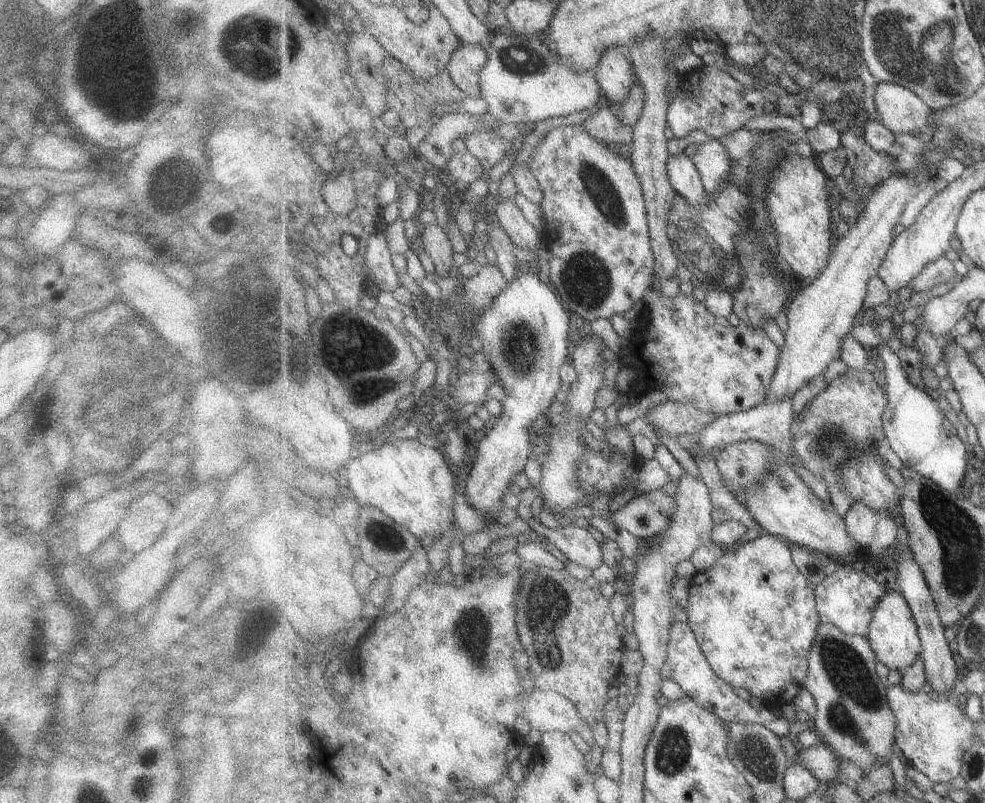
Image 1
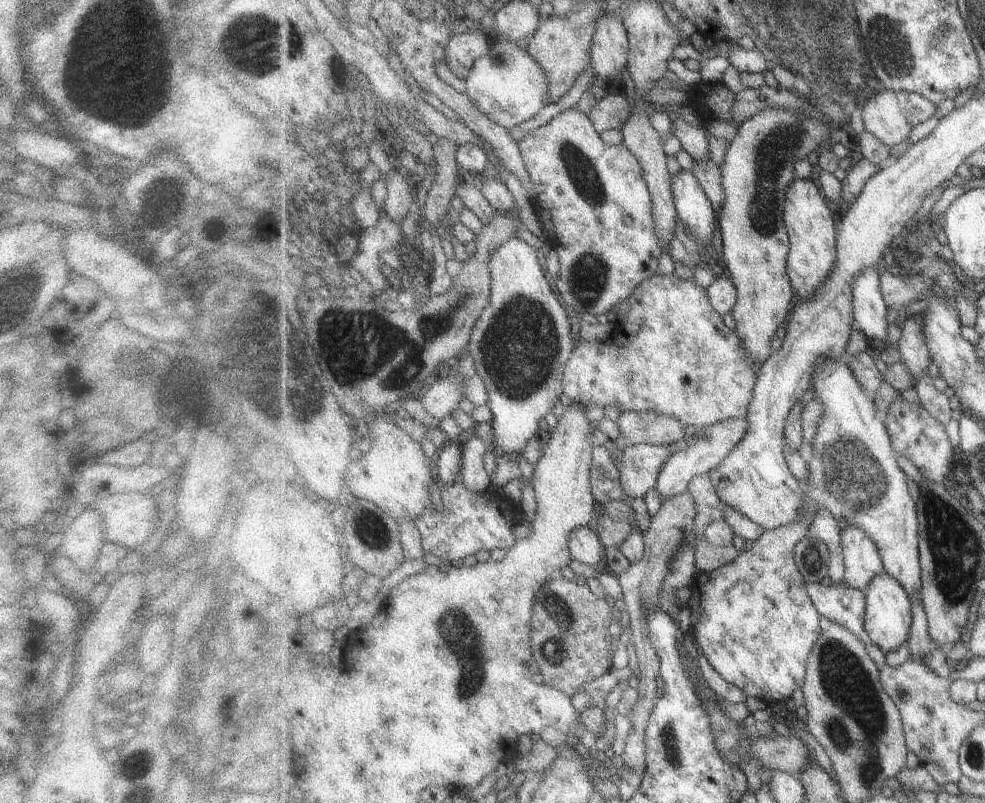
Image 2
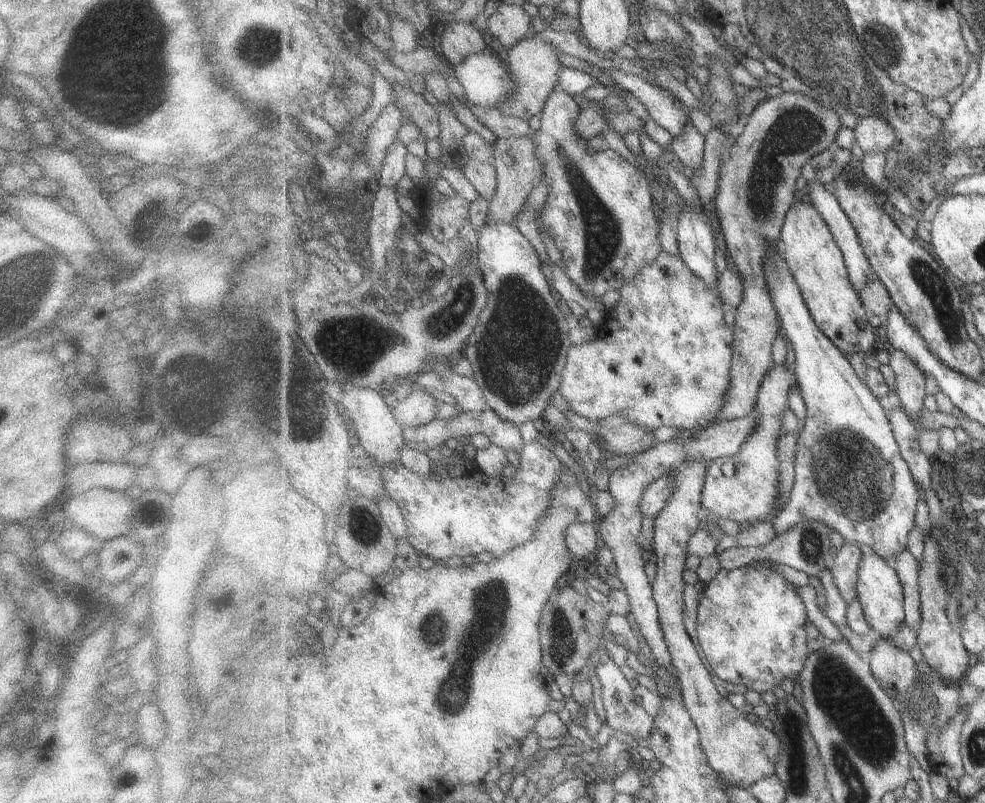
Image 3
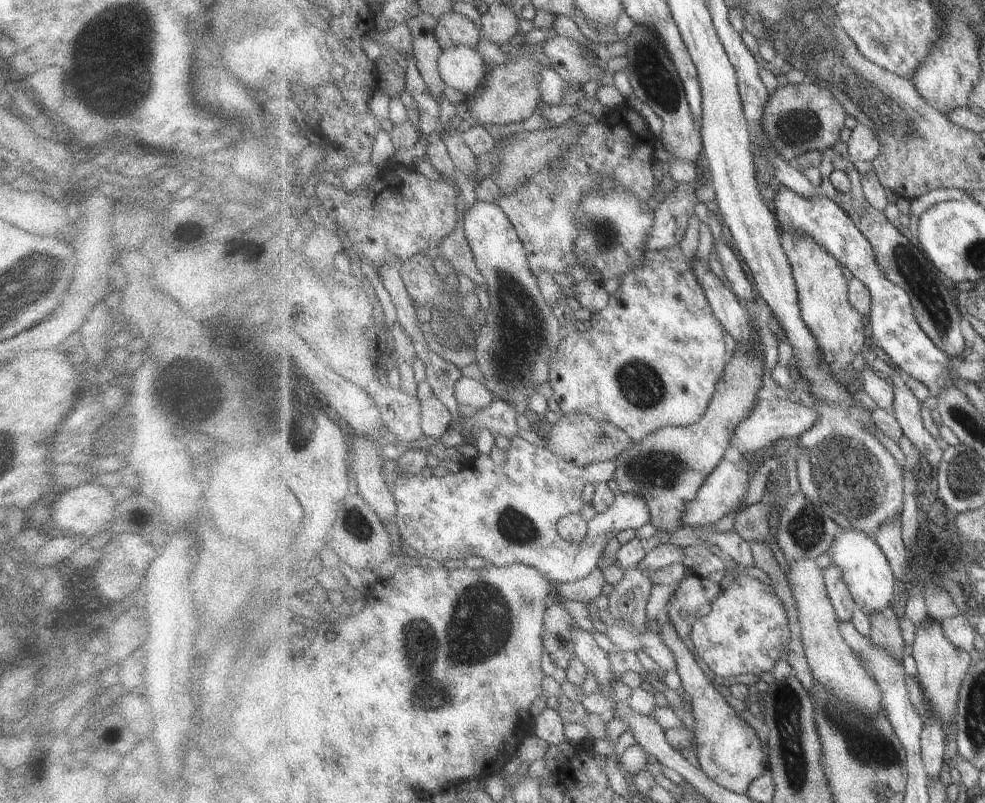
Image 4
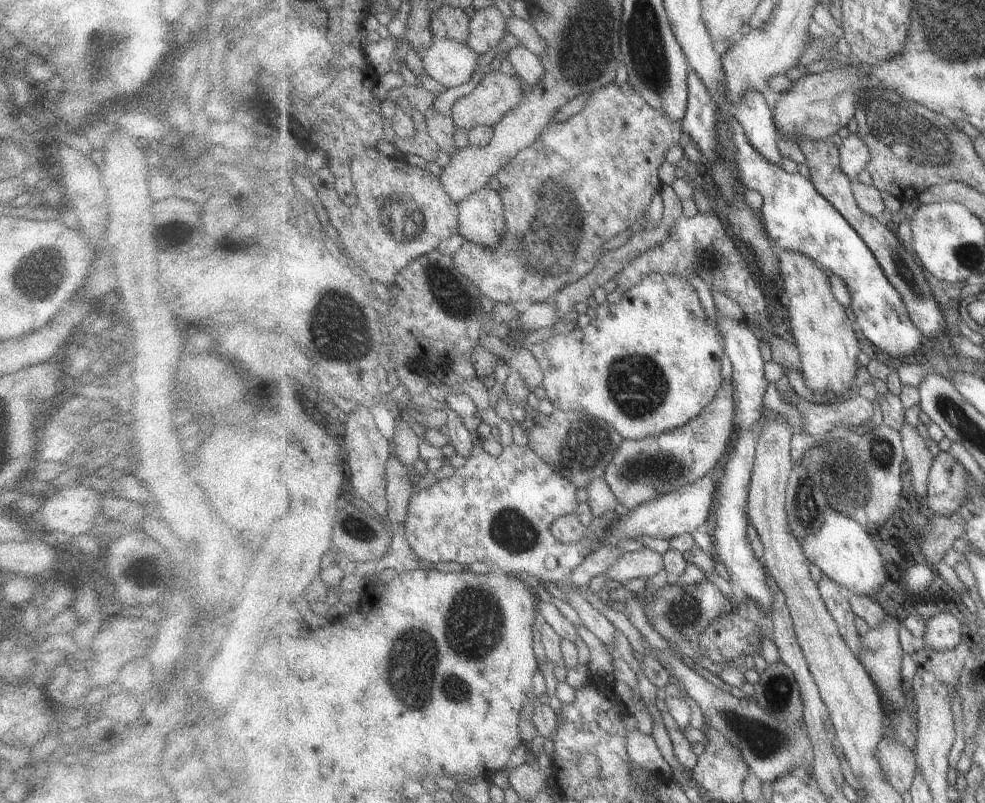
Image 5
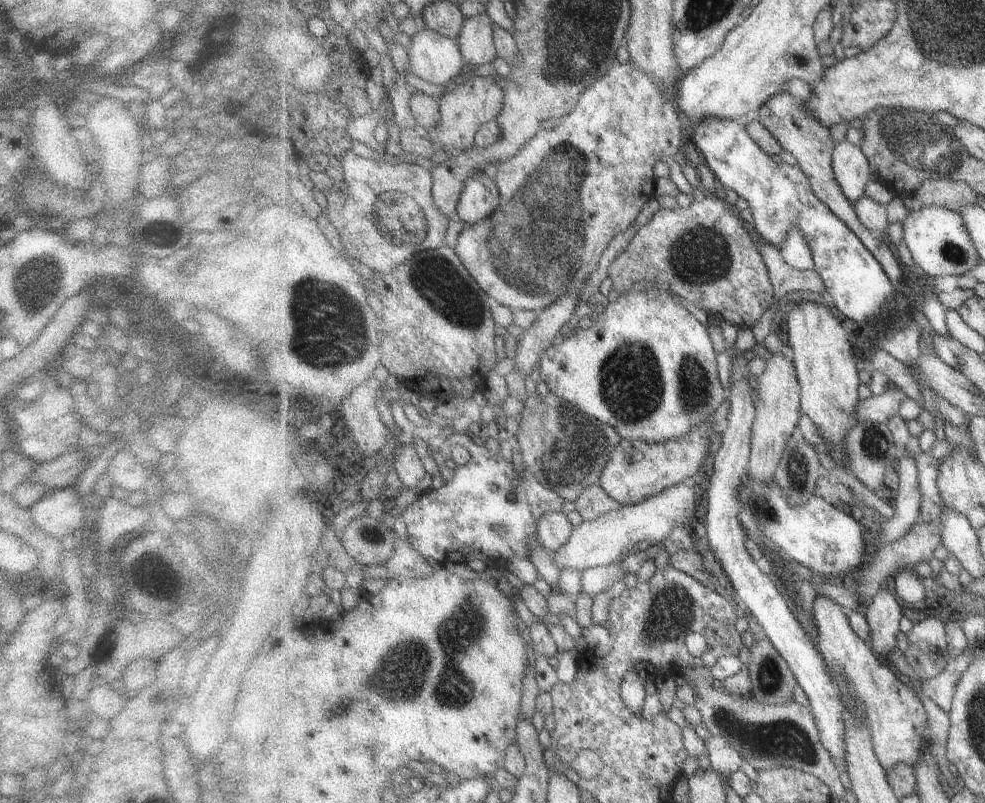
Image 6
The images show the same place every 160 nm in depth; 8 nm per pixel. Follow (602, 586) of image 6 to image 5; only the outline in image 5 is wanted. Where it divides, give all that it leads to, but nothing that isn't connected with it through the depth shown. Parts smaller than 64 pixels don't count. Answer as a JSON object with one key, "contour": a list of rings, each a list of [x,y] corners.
{"contour":[[[650,550],[627,551],[609,567],[605,573],[610,580],[622,583],[624,580],[651,578],[665,569],[664,554]]]}

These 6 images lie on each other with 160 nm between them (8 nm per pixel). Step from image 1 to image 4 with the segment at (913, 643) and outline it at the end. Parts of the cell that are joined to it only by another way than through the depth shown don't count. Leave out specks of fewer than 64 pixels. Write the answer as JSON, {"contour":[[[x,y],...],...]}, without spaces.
{"contour":[[[843,529],[840,536],[836,537],[827,552],[833,565],[839,567],[844,574],[845,582],[852,591],[857,604],[862,606],[869,615],[885,610],[897,598],[898,578],[893,572],[892,563],[884,550],[876,543],[873,536],[869,536],[857,529]]]}

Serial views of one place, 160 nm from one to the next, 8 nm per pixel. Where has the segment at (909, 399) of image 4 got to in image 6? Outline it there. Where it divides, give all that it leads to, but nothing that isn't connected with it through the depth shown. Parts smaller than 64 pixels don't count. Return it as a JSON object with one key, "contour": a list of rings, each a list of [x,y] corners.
{"contour":[[[905,453],[899,458],[898,473],[900,487],[894,506],[894,515],[881,525],[877,537],[879,548],[887,546],[902,537],[918,521],[921,514],[922,494],[916,456]]]}

